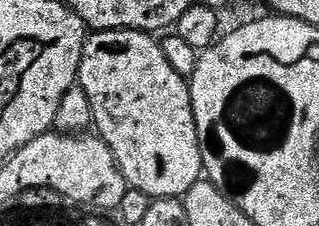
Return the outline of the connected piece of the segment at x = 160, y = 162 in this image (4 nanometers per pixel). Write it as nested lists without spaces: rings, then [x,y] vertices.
[[[142,30],[94,31],[83,46],[77,84],[85,92],[85,96],[89,96],[89,104],[93,108],[93,116],[95,117],[93,123],[94,129],[97,131],[98,137],[102,138],[103,143],[113,152],[113,156],[125,176],[128,187],[133,190],[145,192],[152,200],[157,198],[182,198],[183,195],[189,192],[189,188],[193,188],[193,184],[197,184],[205,174],[203,161],[201,160],[201,144],[197,136],[197,124],[193,116],[191,87],[188,79],[177,76],[177,72],[173,72],[173,67],[169,64],[169,60],[165,60],[165,52],[163,51],[162,45],[158,41],[154,42],[151,38],[154,37],[150,33]]]

